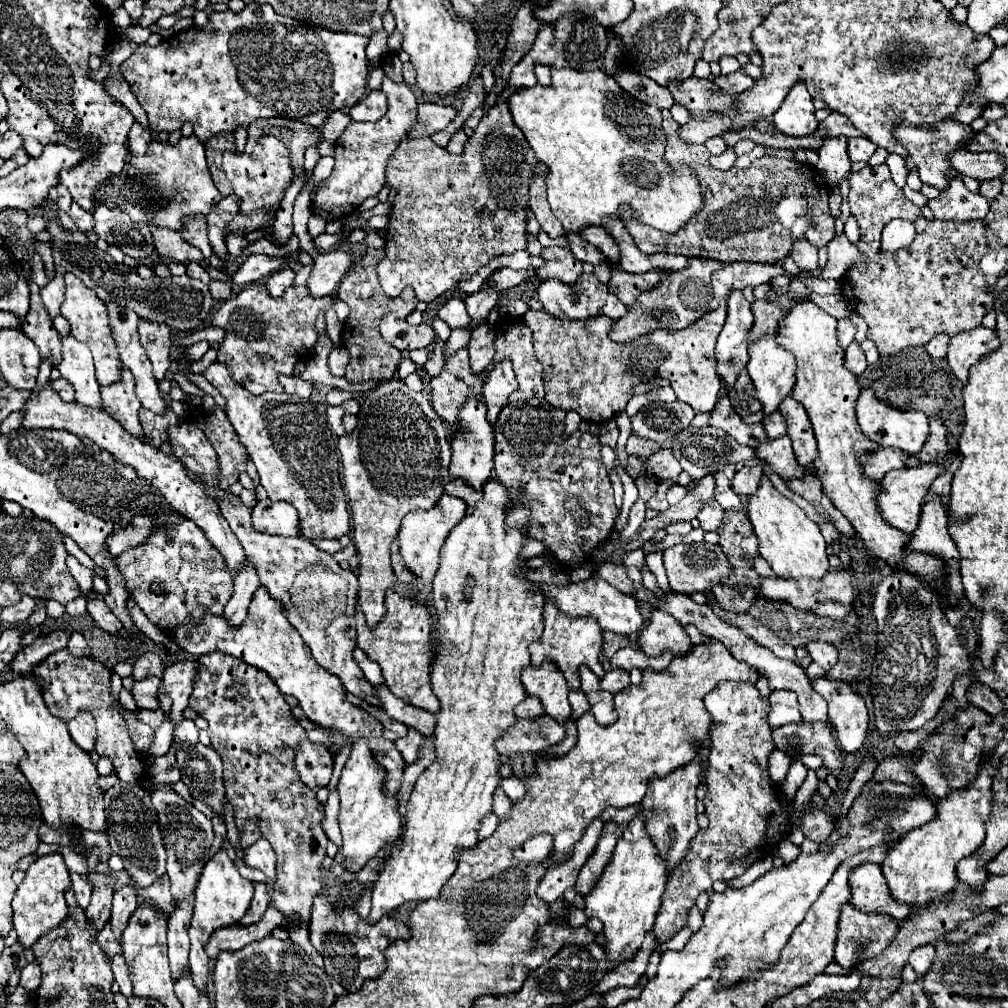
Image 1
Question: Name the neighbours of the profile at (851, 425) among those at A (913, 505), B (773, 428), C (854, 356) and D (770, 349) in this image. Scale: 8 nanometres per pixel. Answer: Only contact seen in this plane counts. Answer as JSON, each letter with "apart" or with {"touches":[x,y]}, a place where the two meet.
{"A":{"touches":[883,519]},"B":"apart","C":{"touches":[847,366]},"D":{"touches":[793,357]}}

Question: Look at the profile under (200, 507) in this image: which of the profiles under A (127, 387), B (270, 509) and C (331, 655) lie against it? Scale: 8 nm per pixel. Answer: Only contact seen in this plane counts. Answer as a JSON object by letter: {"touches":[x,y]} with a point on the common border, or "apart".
{"A":{"touches":[121,425]},"B":"apart","C":{"touches":[232,531]}}

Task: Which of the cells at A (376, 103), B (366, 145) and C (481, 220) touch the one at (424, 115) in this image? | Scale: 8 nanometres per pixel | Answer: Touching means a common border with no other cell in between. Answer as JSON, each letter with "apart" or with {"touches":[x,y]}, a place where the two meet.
{"A":"apart","B":{"touches":[414,120]},"C":{"touches":[418,138]}}

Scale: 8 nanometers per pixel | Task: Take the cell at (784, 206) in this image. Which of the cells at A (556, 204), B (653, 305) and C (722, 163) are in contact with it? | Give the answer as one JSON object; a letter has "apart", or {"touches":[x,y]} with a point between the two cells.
{"A":{"touches":[672,170]},"B":{"touches":[707,258]},"C":{"touches":[715,167]}}

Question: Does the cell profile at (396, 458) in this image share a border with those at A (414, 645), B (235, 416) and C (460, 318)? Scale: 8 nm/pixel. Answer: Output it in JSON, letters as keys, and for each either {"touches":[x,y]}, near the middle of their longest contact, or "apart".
{"A":{"touches":[365,614]},"B":{"touches":[342,485]},"C":"apart"}

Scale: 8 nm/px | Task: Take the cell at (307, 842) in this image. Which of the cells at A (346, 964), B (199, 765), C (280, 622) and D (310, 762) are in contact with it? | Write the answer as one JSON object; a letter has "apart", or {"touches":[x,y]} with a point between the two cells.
{"A":{"touches":[309,934]},"B":{"touches":[222,768]},"C":{"touches":[248,664]},"D":{"touches":[295,766]}}

